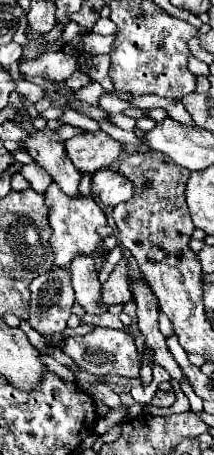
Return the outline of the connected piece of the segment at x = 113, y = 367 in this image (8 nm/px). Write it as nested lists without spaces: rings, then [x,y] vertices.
[[[95,327],[87,335],[77,335],[69,337],[67,341],[61,343],[61,351],[71,357],[71,361],[81,369],[91,375],[103,377],[103,375],[119,375],[119,377],[139,377],[139,353],[133,343],[133,337],[127,335],[125,331],[115,331],[115,329],[103,329]]]

